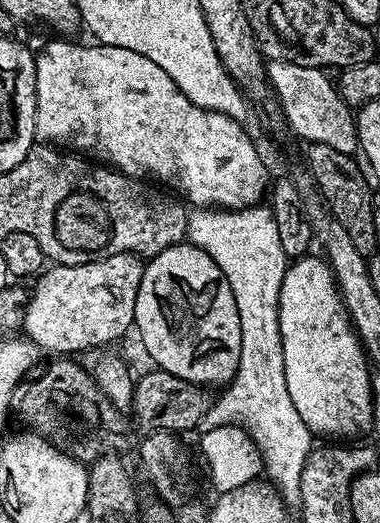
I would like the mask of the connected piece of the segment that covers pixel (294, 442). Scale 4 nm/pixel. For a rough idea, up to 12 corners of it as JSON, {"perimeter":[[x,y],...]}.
{"perimeter":[[268,205],[196,209],[242,325],[236,377],[196,431],[233,425],[299,504],[314,436],[286,389],[290,260]]}

